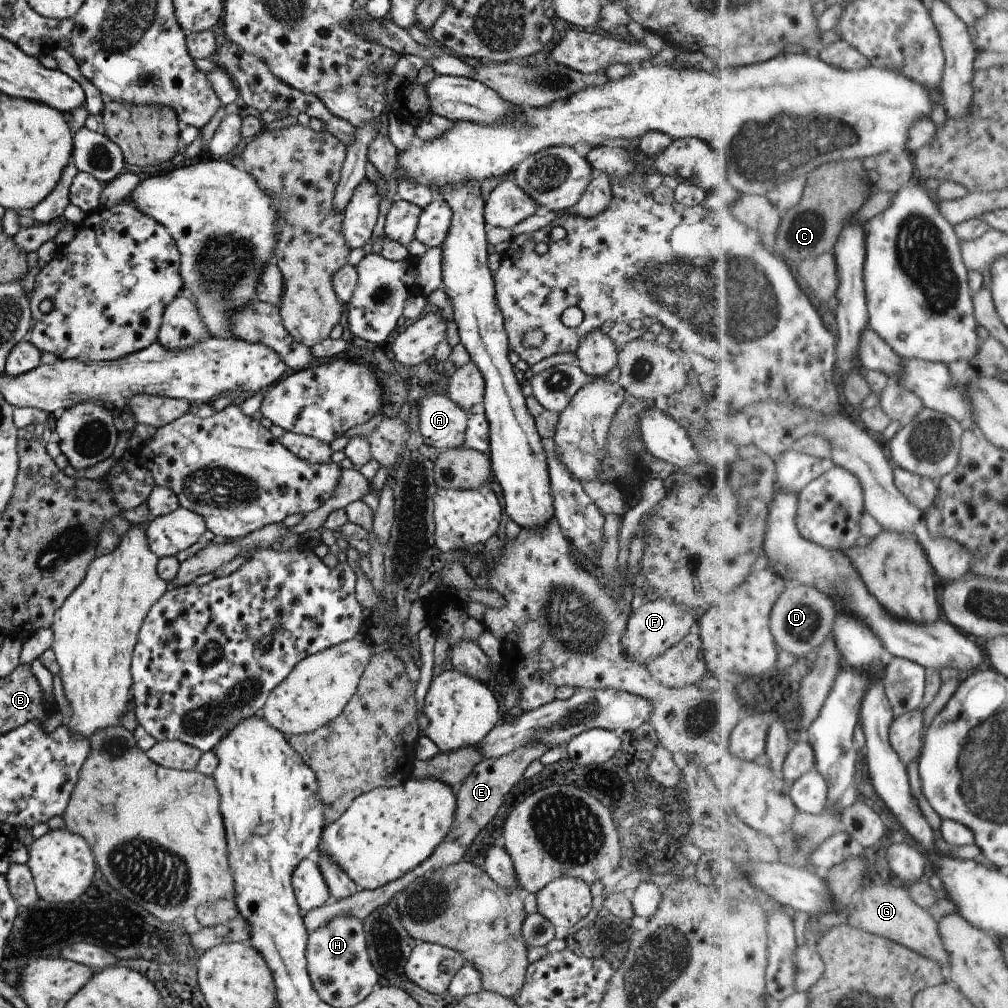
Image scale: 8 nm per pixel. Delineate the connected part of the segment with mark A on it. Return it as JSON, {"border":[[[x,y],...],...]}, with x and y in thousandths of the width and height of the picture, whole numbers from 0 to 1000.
{"border":[[[442,391],[421,394],[415,401],[415,427],[420,438],[436,447],[457,443],[464,410]]]}

